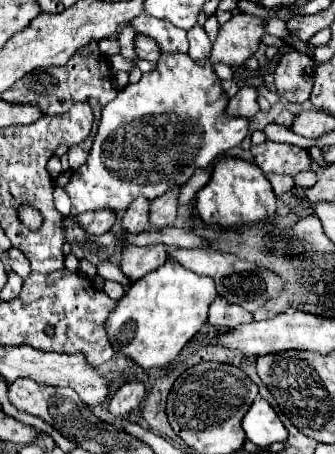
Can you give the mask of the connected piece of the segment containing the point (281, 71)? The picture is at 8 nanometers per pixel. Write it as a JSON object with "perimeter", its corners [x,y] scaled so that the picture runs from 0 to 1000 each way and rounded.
{"perimeter":[[[857,115],[827,137],[821,194],[827,207],[863,225],[881,229],[916,225],[928,207],[934,172],[940,172],[940,141],[934,128],[910,119]]]}

